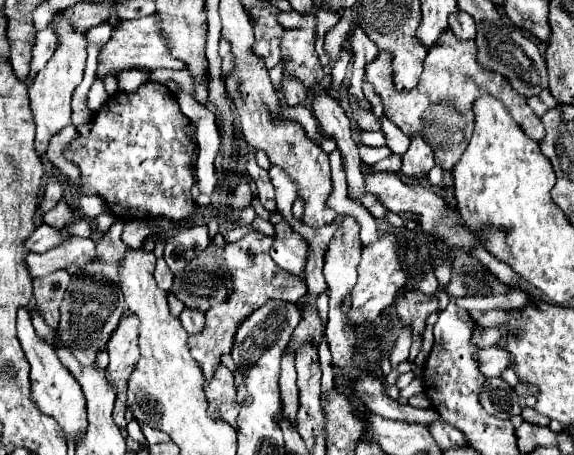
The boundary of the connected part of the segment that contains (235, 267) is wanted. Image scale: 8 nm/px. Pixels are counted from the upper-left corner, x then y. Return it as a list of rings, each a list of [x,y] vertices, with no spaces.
[[[251,232],[245,238],[241,238],[239,242],[227,244],[223,250],[223,262],[229,268],[229,274],[233,276],[233,286],[235,286],[233,298],[229,298],[229,302],[215,304],[213,310],[209,310],[209,314],[205,314],[207,322],[205,322],[203,334],[189,336],[189,350],[191,350],[191,356],[199,362],[201,370],[203,370],[205,384],[211,382],[217,366],[221,364],[221,356],[231,352],[237,328],[249,318],[249,314],[253,314],[257,308],[261,308],[267,300],[297,302],[307,292],[307,286],[303,280],[281,270],[273,262],[273,258],[269,254],[271,242],[273,242],[273,236]]]

